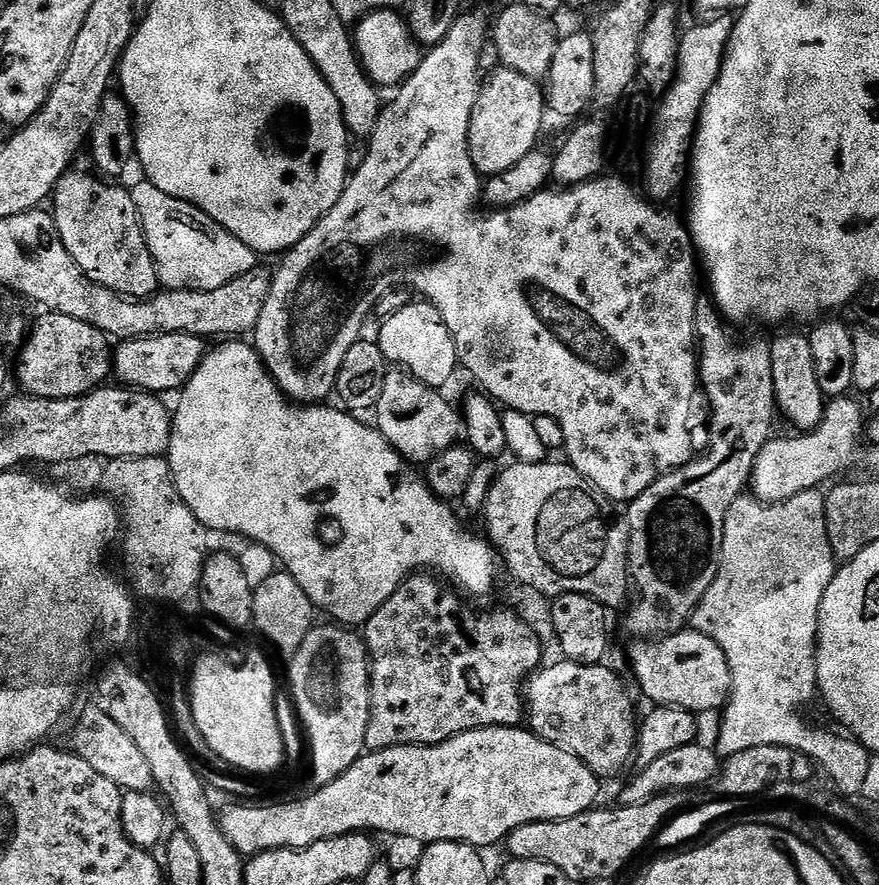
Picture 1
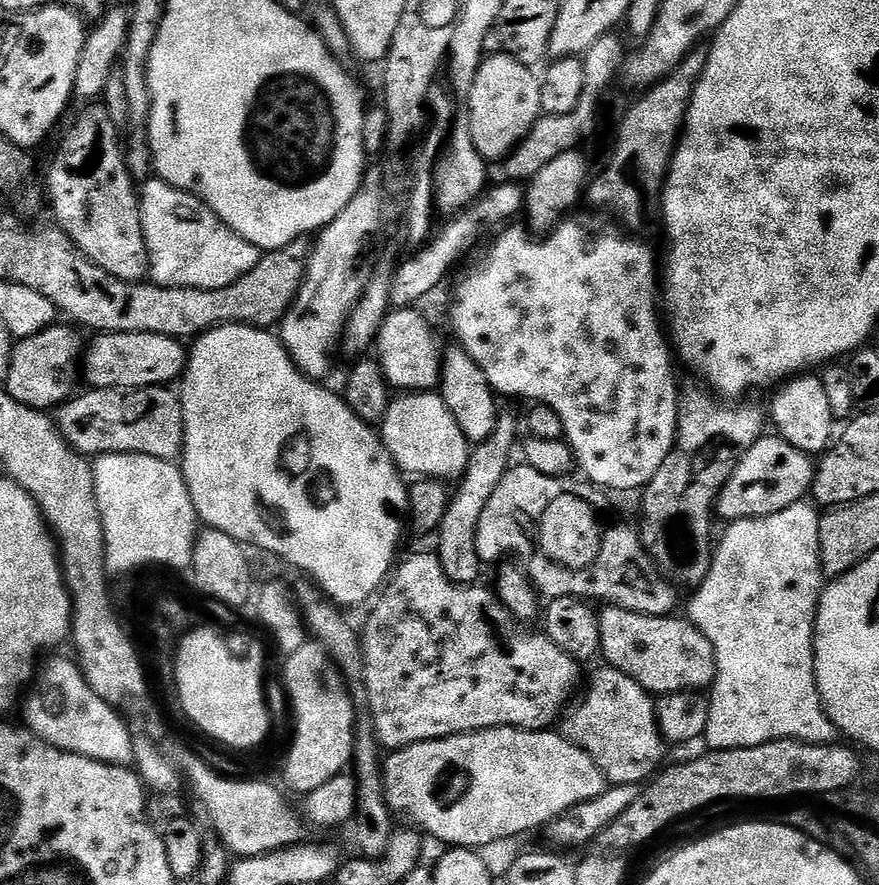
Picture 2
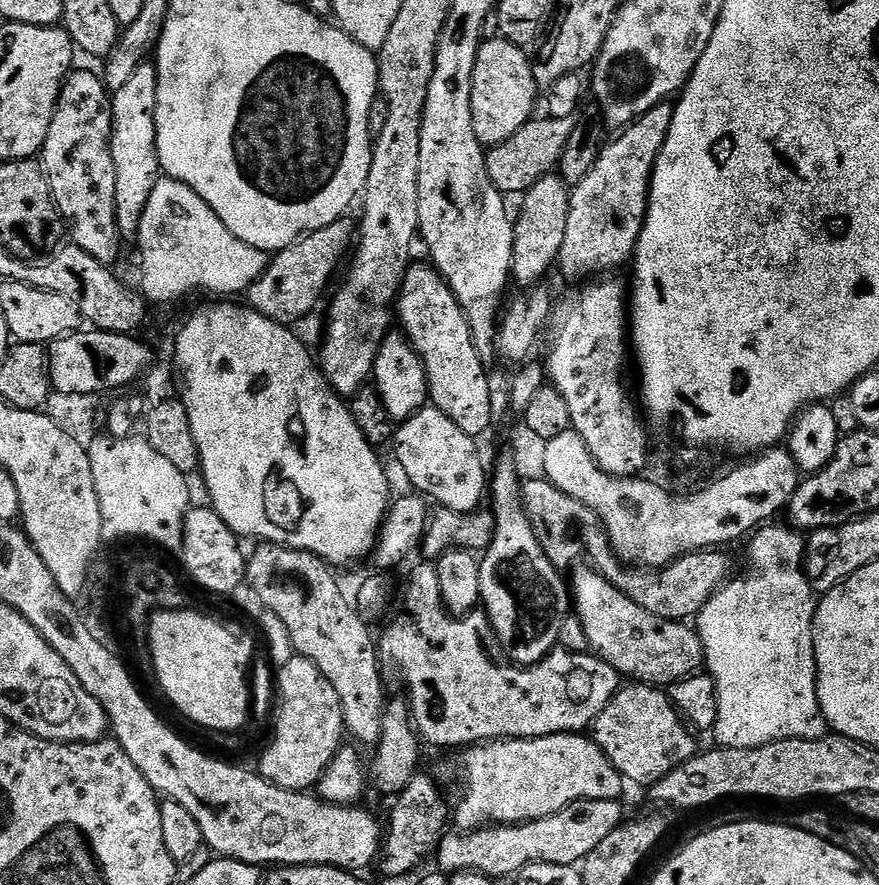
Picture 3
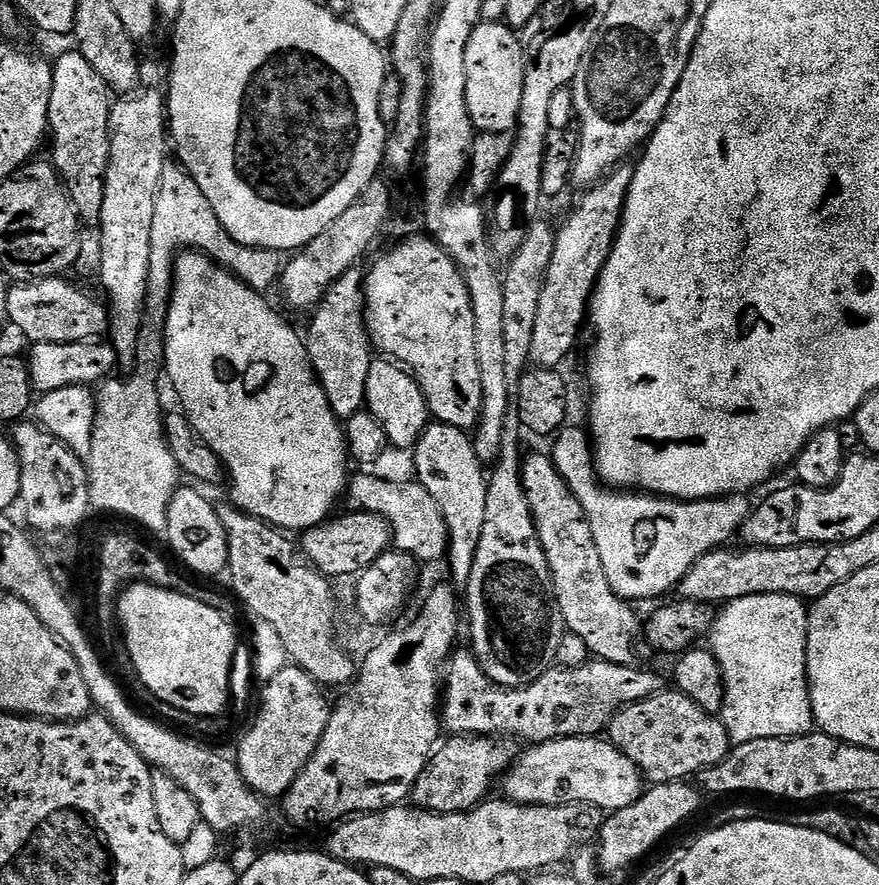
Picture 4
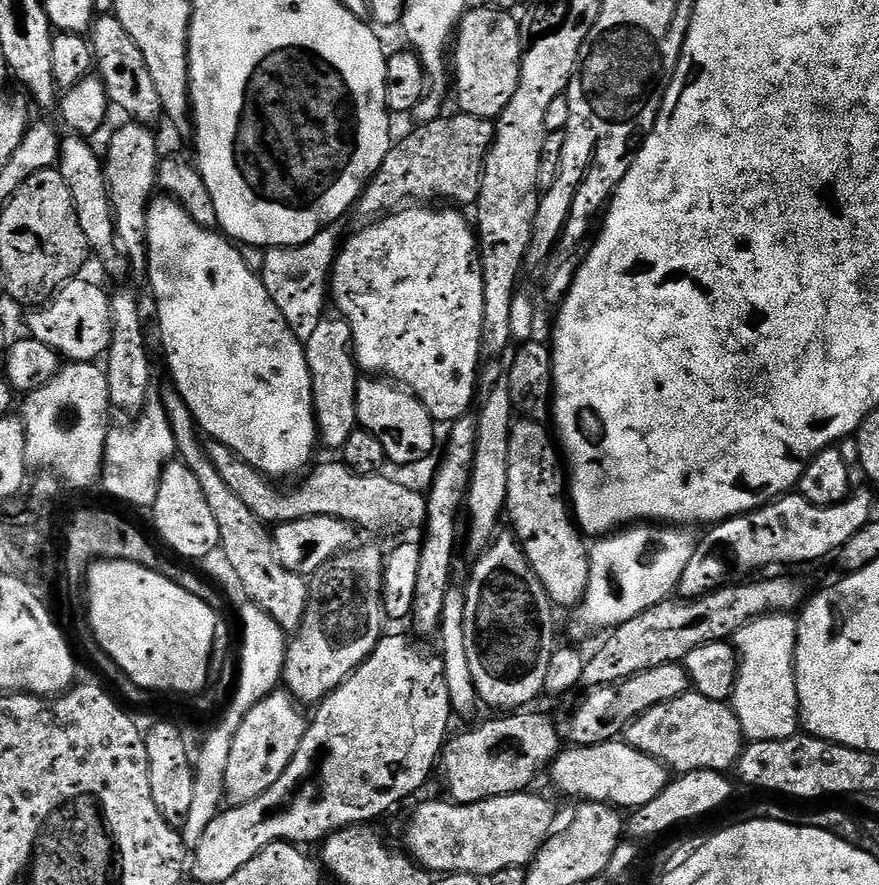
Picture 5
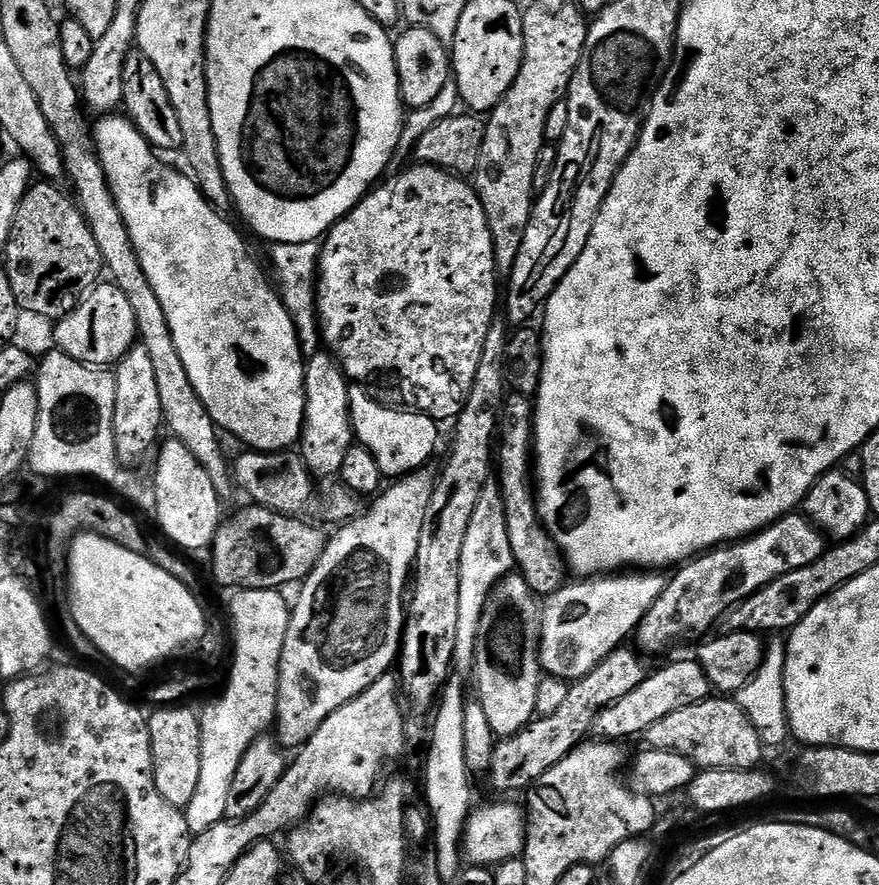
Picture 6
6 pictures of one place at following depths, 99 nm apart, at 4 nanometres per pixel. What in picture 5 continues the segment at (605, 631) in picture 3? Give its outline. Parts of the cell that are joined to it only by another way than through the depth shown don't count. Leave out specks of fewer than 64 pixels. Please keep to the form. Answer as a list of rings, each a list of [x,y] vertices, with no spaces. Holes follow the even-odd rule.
[[[520,418],[510,430],[510,463],[506,486],[507,519],[520,541],[532,569],[557,609],[575,609],[588,592],[591,576],[590,548],[571,511],[566,495],[562,452],[547,423]],[[548,427],[548,428],[547,428]],[[549,432],[549,433],[548,433]]]

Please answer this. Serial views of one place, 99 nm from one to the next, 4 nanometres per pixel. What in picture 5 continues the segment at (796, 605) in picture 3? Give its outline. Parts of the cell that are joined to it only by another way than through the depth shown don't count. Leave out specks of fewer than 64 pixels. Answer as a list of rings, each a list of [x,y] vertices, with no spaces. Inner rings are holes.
[[[795,615],[759,616],[734,637],[740,661],[731,706],[742,722],[745,741],[785,740],[801,731],[798,686],[796,685],[796,643],[798,620]]]

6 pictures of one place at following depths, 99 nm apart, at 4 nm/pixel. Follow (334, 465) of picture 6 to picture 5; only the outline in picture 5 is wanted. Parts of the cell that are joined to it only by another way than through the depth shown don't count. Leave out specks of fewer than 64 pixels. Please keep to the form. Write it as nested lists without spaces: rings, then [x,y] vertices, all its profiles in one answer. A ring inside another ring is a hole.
[[[336,314],[322,319],[310,340],[304,344],[304,357],[312,379],[312,411],[316,413],[319,443],[323,447],[325,444],[328,448],[343,449],[346,438],[350,438],[358,427],[356,391],[362,379],[352,347],[352,328],[347,320]]]

